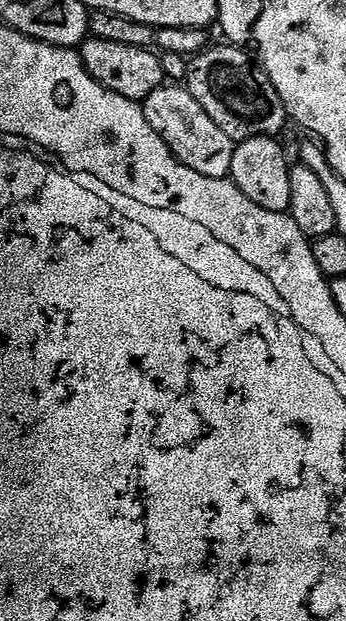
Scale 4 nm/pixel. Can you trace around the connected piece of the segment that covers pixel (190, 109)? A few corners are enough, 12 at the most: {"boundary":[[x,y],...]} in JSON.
{"boundary":[[186,87],[142,106],[182,165],[230,178],[236,142]]}

